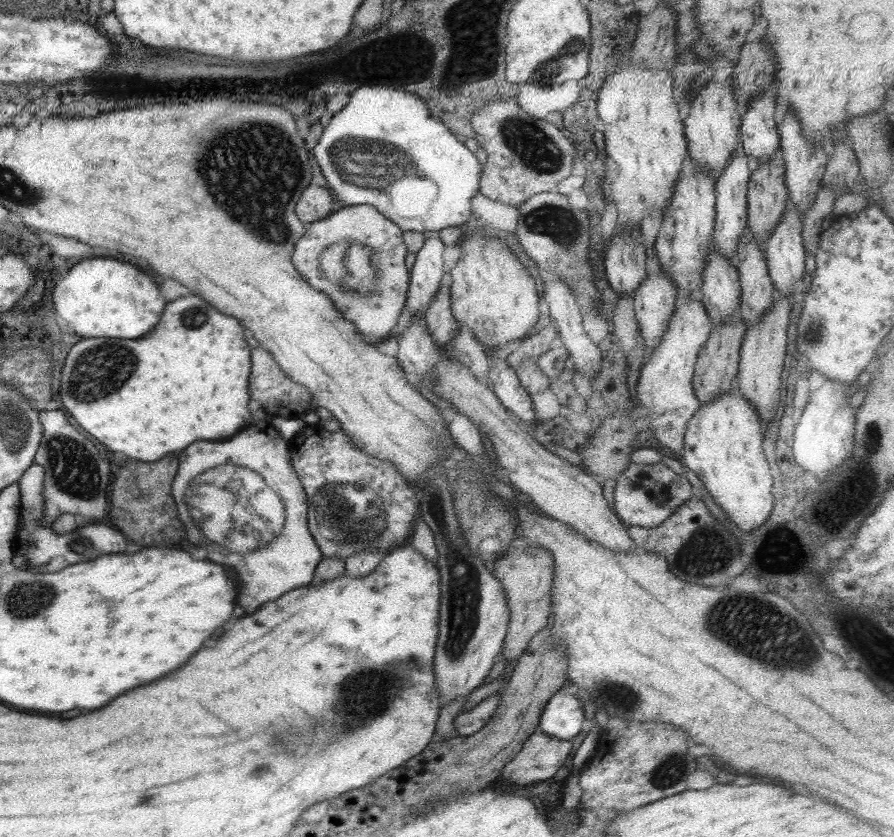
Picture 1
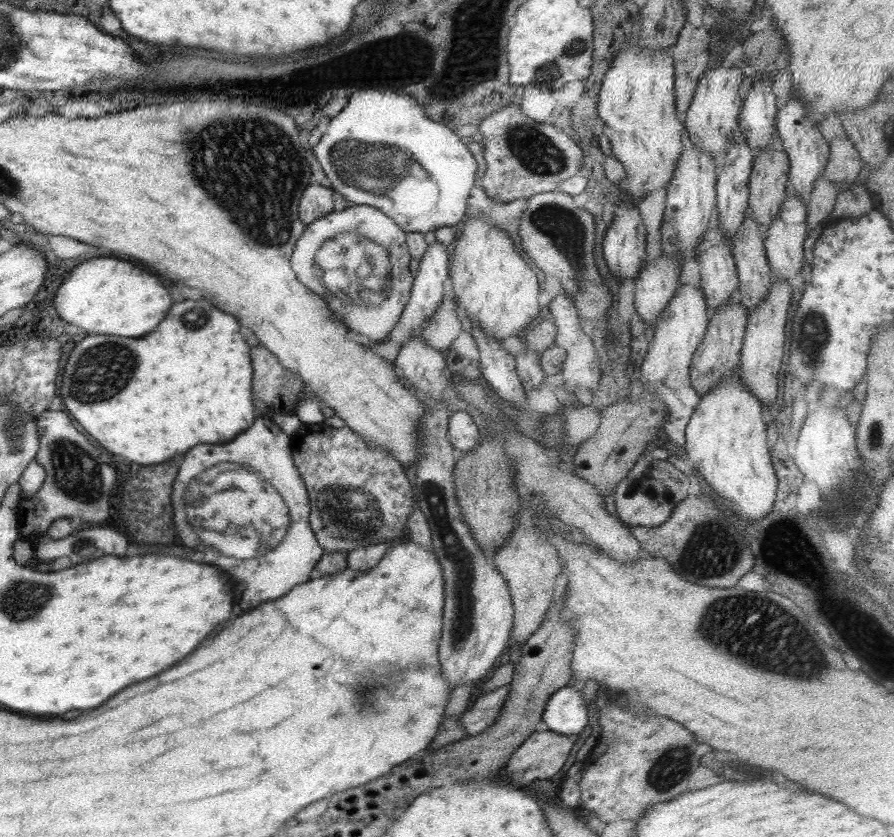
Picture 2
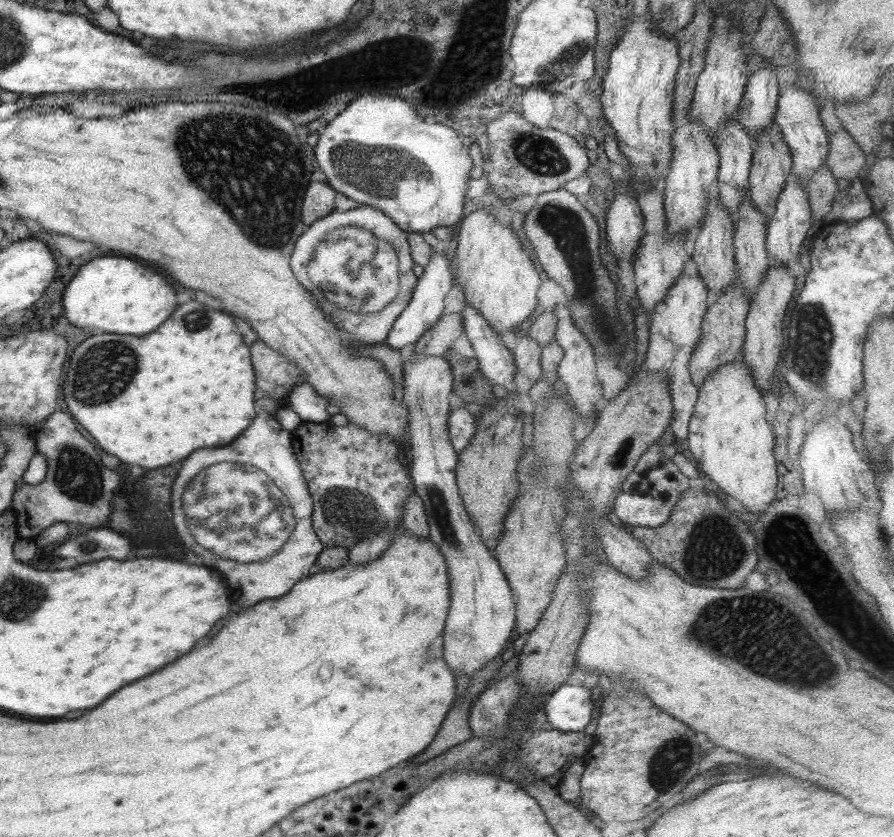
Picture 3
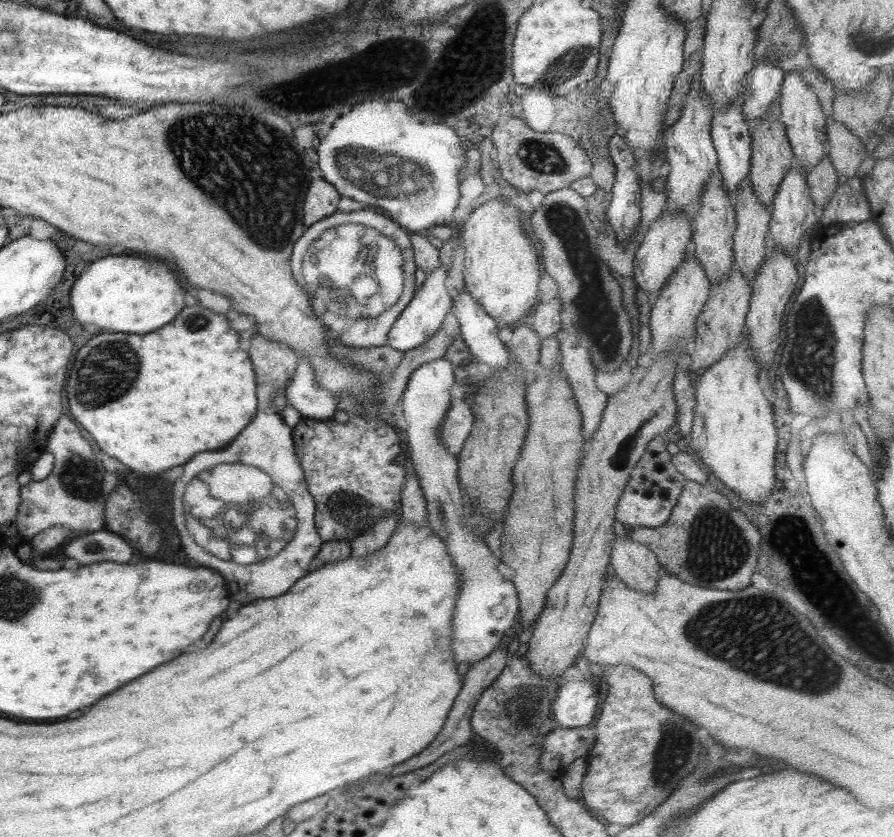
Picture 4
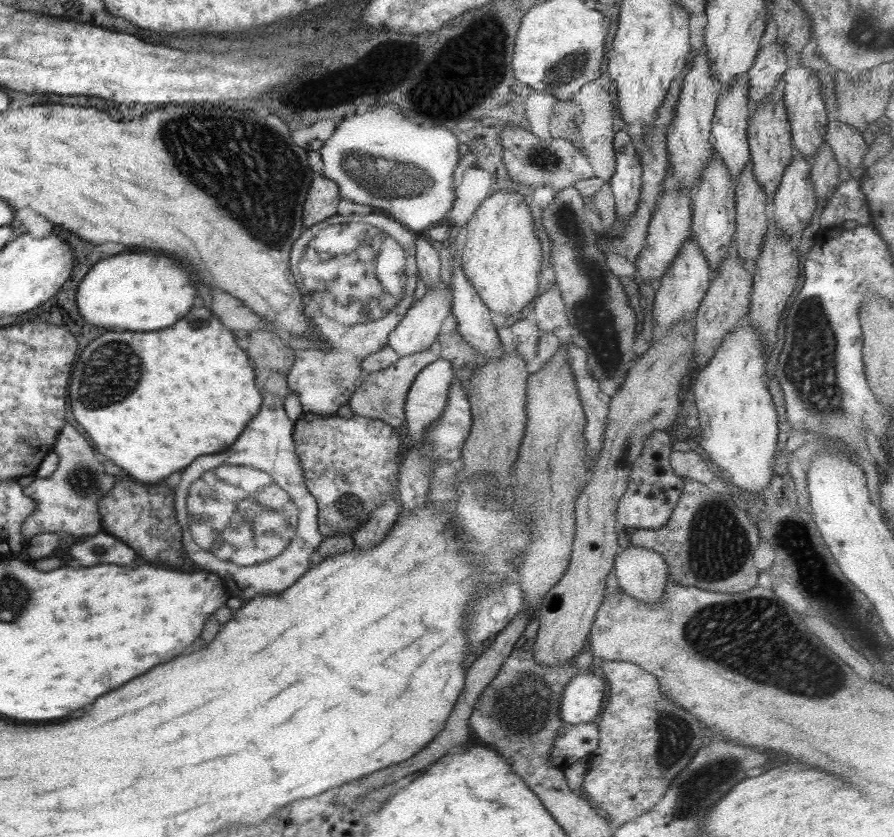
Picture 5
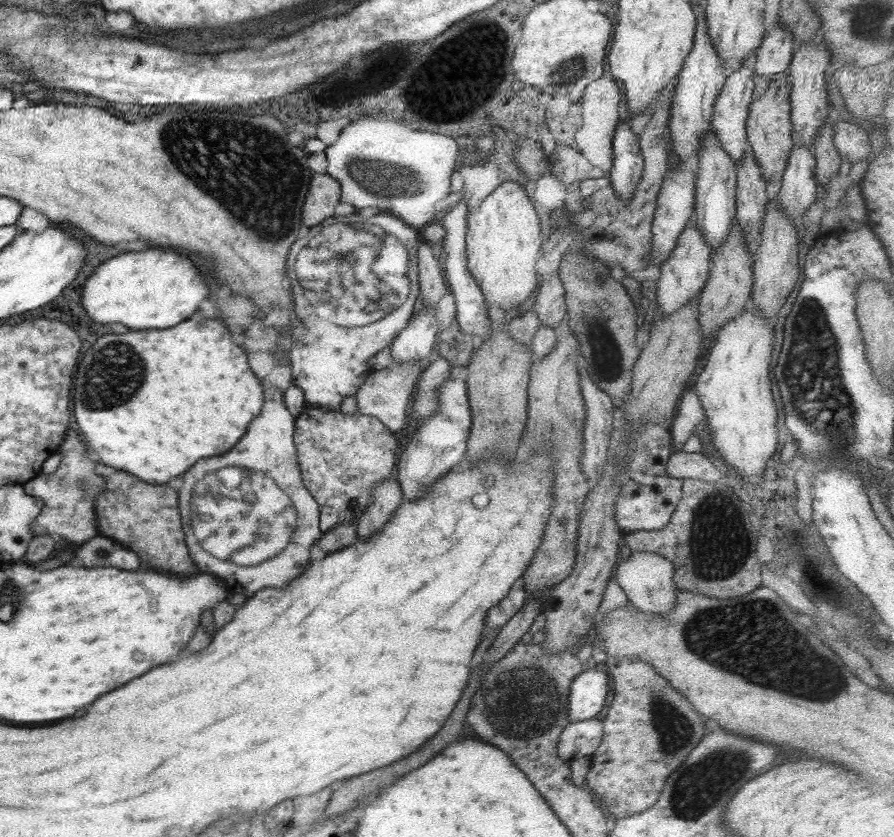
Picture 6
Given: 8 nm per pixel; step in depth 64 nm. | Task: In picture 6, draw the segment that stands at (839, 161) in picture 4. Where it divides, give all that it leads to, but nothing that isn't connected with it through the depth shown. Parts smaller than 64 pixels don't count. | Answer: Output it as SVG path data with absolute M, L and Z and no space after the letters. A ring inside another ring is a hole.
M849 121L833 123L831 139L839 153L839 158L851 165L865 159L871 150L871 145L862 129Z

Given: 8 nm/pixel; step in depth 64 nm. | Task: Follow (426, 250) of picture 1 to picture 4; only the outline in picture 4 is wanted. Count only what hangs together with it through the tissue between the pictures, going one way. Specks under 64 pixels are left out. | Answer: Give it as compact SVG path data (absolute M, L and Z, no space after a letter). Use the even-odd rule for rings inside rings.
M439 262L435 270L426 276L421 289L413 296L409 305L401 310L401 314L393 322L386 337L386 344L391 346L393 350L397 350L397 352L402 352L403 354L413 352L419 344L423 344L423 341L428 340L436 331L440 330L443 322L450 316L448 311L452 306L447 289L445 288L445 279L445 270L441 262Z

